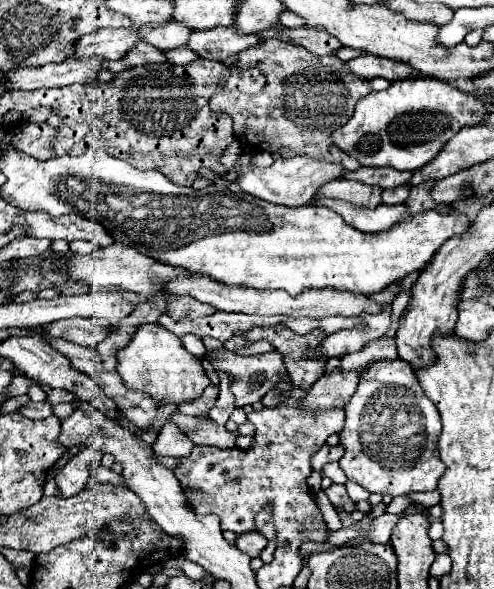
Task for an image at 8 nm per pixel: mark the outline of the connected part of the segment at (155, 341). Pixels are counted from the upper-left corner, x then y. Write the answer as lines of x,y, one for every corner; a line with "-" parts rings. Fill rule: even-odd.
149,324
139,326
133,340
119,350
117,372
121,374
123,384
127,388
149,394
151,398
155,398
159,406
163,404
179,406
183,402
193,402
211,384
201,366
201,360
183,348
179,336
175,336
163,326
149,326

